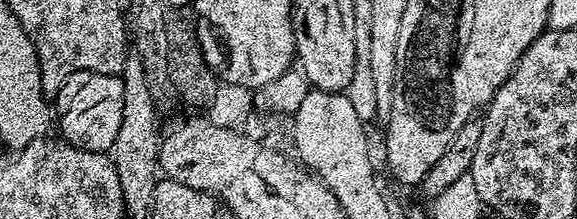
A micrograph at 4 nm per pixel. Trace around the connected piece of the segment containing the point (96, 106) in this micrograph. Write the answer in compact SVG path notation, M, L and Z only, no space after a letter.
M92 71L73 73L73 77L66 79L58 95L54 96L53 107L57 112L57 127L59 123L60 131L58 131L58 134L66 142L86 151L110 152L114 141L117 140L117 131L121 129L122 110L124 108L123 80L118 75L106 75L105 73L93 73Z

